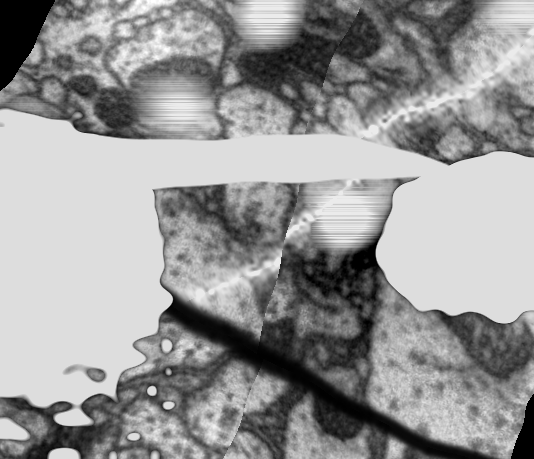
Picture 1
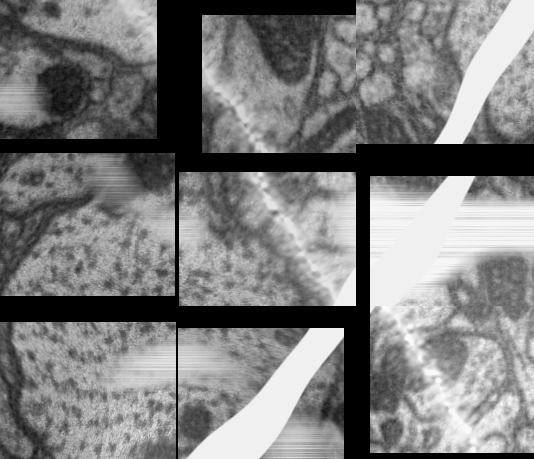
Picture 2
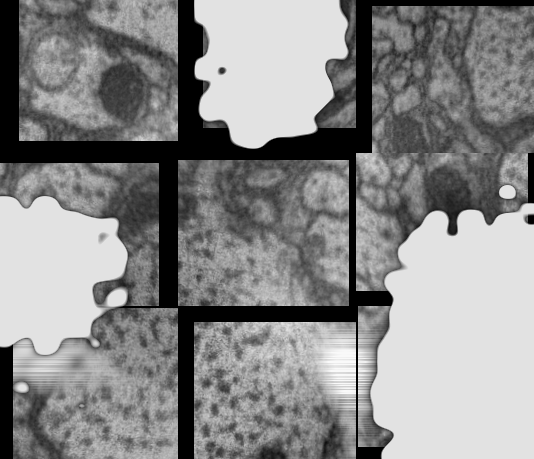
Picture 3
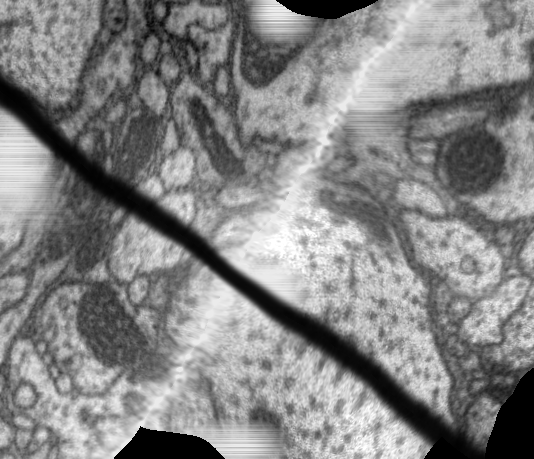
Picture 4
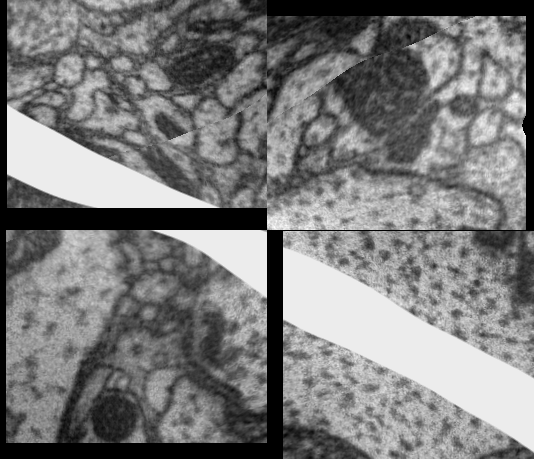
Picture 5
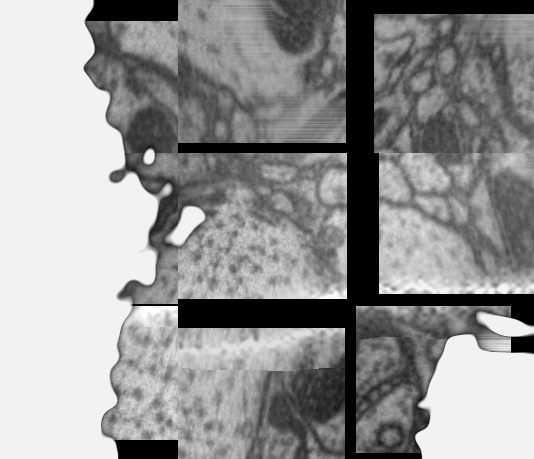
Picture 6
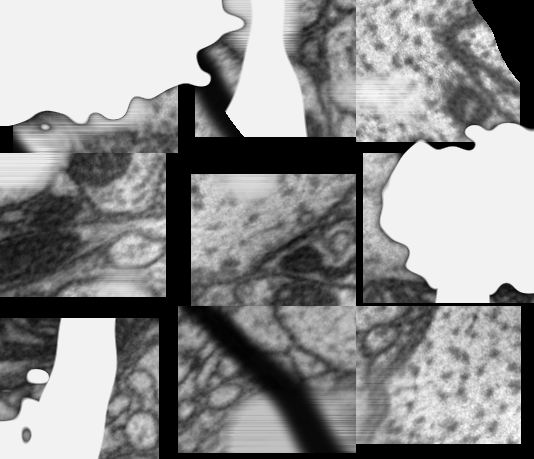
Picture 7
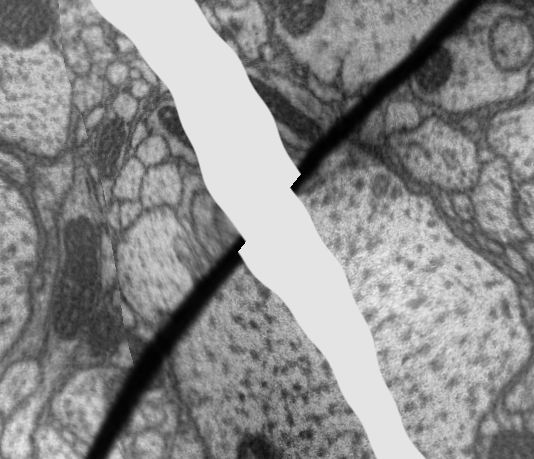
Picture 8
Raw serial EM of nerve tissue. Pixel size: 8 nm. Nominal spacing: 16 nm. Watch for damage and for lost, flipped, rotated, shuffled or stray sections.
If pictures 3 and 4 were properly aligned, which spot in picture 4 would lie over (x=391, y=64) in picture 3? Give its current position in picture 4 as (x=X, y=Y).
(x=182, y=51)

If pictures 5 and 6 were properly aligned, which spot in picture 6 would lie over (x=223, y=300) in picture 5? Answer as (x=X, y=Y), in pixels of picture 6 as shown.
(x=235, y=200)

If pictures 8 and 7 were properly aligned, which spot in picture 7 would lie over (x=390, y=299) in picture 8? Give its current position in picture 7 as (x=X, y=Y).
(x=498, y=377)

